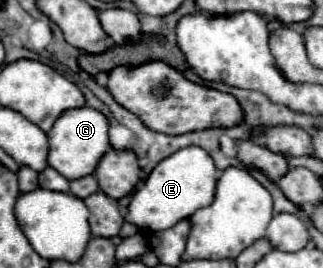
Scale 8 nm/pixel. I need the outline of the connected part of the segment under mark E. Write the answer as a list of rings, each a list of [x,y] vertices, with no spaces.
[[[199,146],[181,148],[175,154],[161,160],[151,170],[143,186],[131,194],[125,220],[135,224],[143,232],[167,230],[175,226],[179,220],[189,218],[195,210],[211,204],[211,198],[215,196],[215,182],[217,182],[217,168],[211,156]]]

